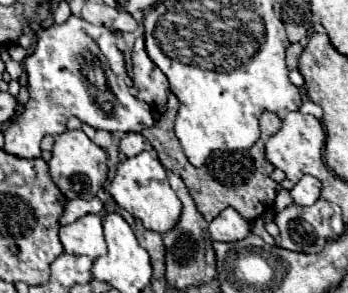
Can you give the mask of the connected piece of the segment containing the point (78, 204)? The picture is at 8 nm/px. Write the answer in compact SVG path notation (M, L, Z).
M95 196L91 200L81 200L81 198L74 198L65 202L65 212L59 218L59 224L71 224L73 220L85 216L85 214L99 214L103 210L101 200Z

